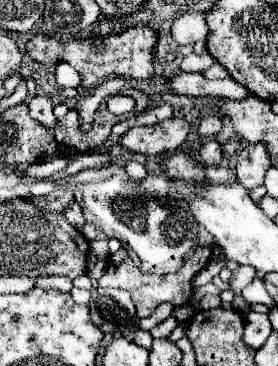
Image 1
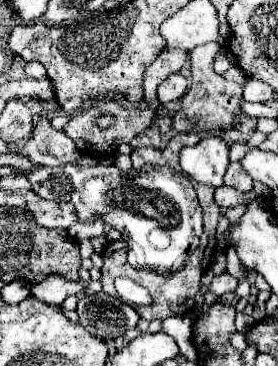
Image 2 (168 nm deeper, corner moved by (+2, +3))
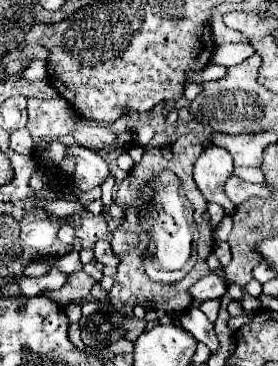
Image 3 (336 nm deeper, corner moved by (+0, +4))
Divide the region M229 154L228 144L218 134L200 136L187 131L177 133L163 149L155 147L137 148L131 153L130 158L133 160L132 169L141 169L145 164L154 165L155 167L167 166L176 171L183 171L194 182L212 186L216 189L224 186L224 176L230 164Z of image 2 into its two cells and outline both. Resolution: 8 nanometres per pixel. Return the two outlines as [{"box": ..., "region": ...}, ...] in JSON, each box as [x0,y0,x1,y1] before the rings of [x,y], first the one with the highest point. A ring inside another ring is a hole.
[{"box":[130,132,201,171],"region":[[[191,132],[177,133],[177,135],[169,141],[165,148],[141,147],[131,153],[130,158],[133,160],[132,169],[141,169],[148,165],[167,166],[176,171],[182,171],[180,166],[181,149],[185,146],[198,144],[201,136]]]},{"box":[180,134,229,189],"region":[[[218,134],[201,136],[198,144],[181,149],[180,166],[192,181],[216,189],[224,186],[229,154],[228,144]]]}]

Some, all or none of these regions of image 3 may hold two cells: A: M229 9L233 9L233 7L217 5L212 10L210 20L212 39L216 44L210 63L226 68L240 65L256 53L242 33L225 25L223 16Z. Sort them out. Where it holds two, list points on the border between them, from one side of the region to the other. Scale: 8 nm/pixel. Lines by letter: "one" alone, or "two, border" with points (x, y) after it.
A: two, border (247, 42), (237, 41), (216, 46)

